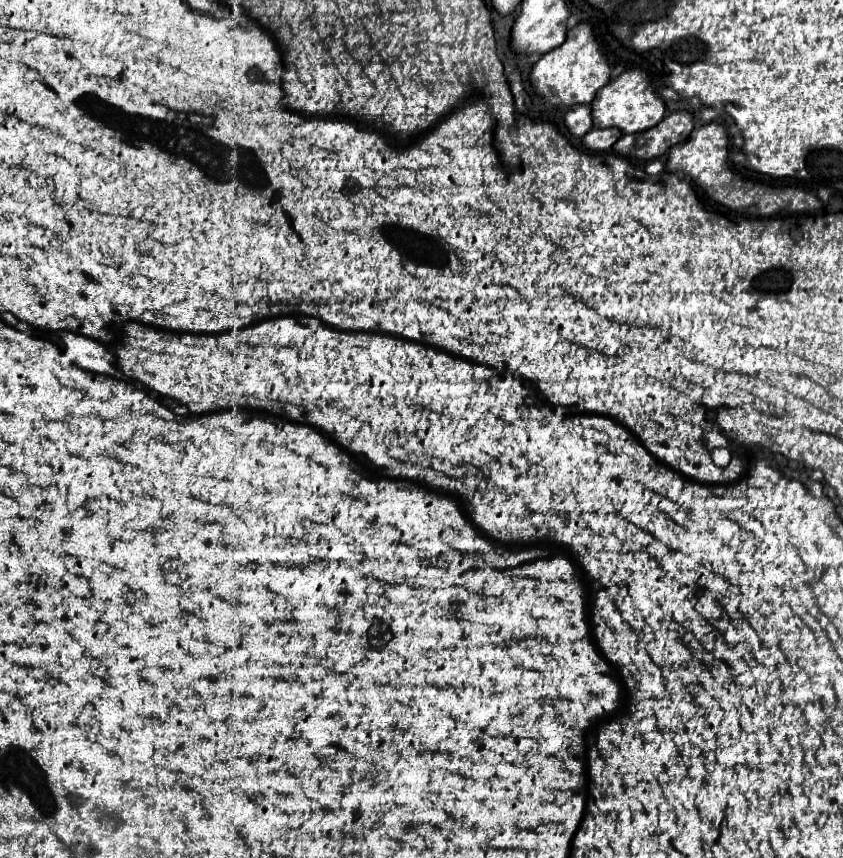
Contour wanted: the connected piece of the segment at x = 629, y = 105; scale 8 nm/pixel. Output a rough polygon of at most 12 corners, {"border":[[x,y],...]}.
{"border":[[626,70],[590,102],[582,144],[608,152],[666,112],[648,74]]}

